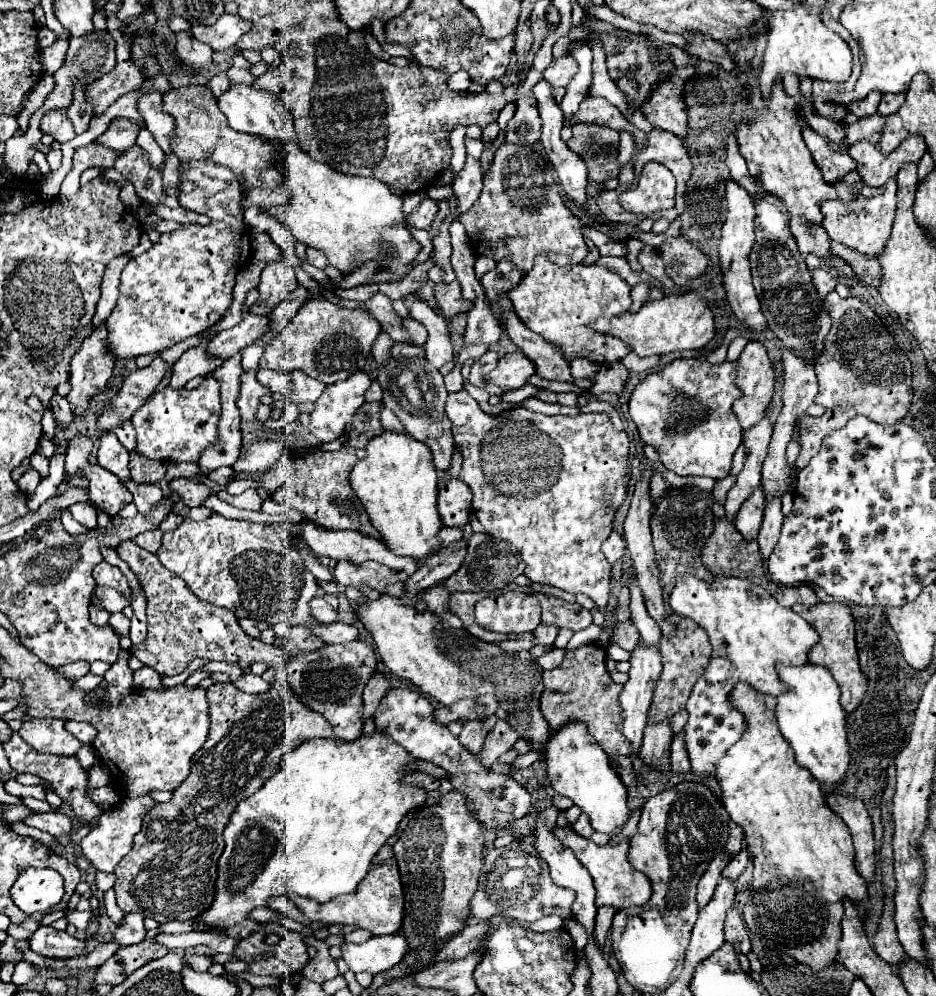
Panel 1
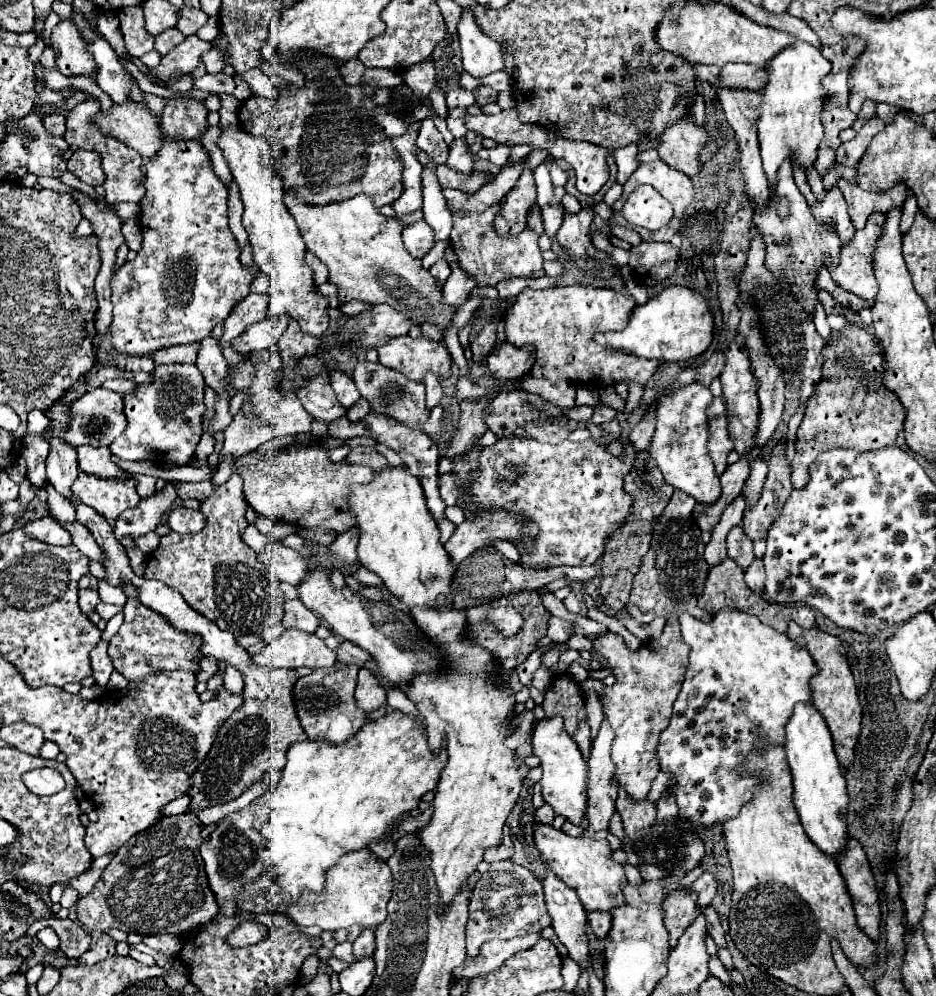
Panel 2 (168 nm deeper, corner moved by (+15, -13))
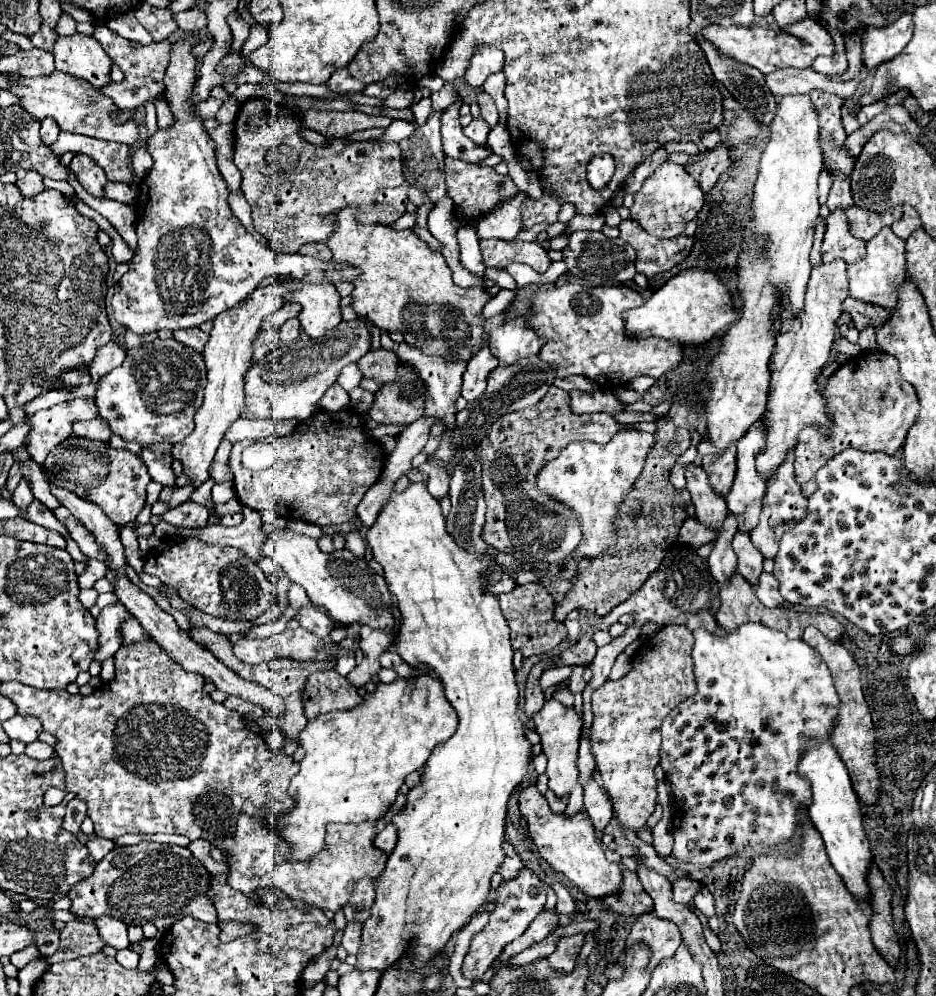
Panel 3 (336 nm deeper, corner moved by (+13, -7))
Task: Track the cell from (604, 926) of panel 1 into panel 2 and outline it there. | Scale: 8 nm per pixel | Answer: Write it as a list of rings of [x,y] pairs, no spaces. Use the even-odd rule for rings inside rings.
[[[593,911],[587,915],[589,919],[589,925],[593,929],[593,933],[599,937],[599,939],[605,939],[609,929],[611,929],[611,911]]]

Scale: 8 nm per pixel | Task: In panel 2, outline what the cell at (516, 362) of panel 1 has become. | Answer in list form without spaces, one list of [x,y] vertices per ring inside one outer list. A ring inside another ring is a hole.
[[[507,341],[497,343],[495,349],[487,357],[487,367],[501,381],[513,381],[529,373],[533,363],[535,363],[535,355],[533,355],[531,345],[515,347]]]

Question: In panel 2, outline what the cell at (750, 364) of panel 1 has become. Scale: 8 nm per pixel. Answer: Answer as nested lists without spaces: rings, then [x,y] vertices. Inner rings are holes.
[[[723,397],[713,399],[711,407],[707,409],[707,419],[709,419],[709,457],[715,463],[715,473],[721,475],[727,469],[727,453],[733,449],[733,443],[727,433],[727,423],[725,423],[725,401]]]

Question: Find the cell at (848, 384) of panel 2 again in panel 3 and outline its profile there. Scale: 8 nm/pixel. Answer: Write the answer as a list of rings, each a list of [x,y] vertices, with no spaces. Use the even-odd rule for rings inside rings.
[[[877,349],[839,367],[839,371],[829,377],[823,397],[825,413],[829,417],[825,433],[821,433],[815,425],[811,429],[803,429],[795,447],[795,479],[807,497],[815,491],[817,469],[847,447],[861,451],[885,451],[889,455],[897,453],[919,411],[915,389],[911,389],[911,385],[899,375],[897,359]]]

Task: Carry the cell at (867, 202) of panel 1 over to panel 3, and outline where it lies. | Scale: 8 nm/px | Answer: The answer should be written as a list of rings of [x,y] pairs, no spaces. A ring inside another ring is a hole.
[[[883,227],[871,241],[867,241],[867,253],[863,259],[851,263],[847,267],[847,277],[849,277],[849,295],[865,301],[865,303],[873,303],[873,305],[881,305],[885,309],[895,307],[897,303],[897,287],[893,287],[895,281],[901,281],[905,275],[905,241],[899,239],[891,227]]]

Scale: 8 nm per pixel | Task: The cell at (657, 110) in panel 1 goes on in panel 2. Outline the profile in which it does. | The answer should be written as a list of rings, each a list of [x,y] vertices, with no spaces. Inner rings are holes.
[[[683,119],[665,129],[657,151],[667,165],[675,167],[687,177],[695,177],[701,169],[699,155],[707,143],[707,137],[707,131],[697,127],[693,119]]]

